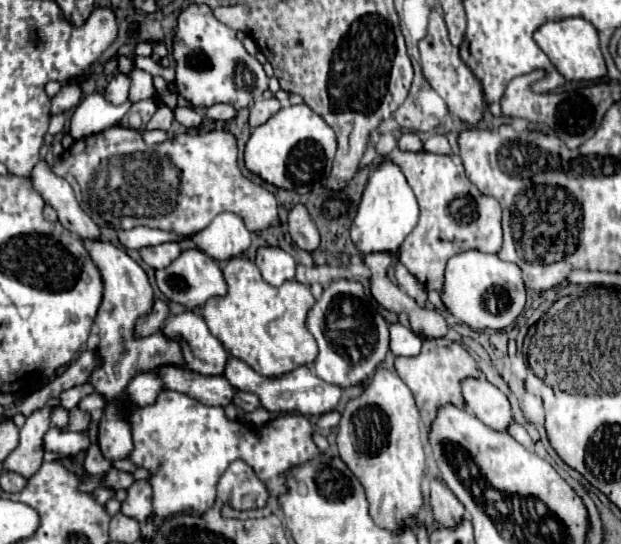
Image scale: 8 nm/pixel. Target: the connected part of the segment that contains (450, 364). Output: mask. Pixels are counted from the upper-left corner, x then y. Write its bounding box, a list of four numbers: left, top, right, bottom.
[396,339,480,429]

